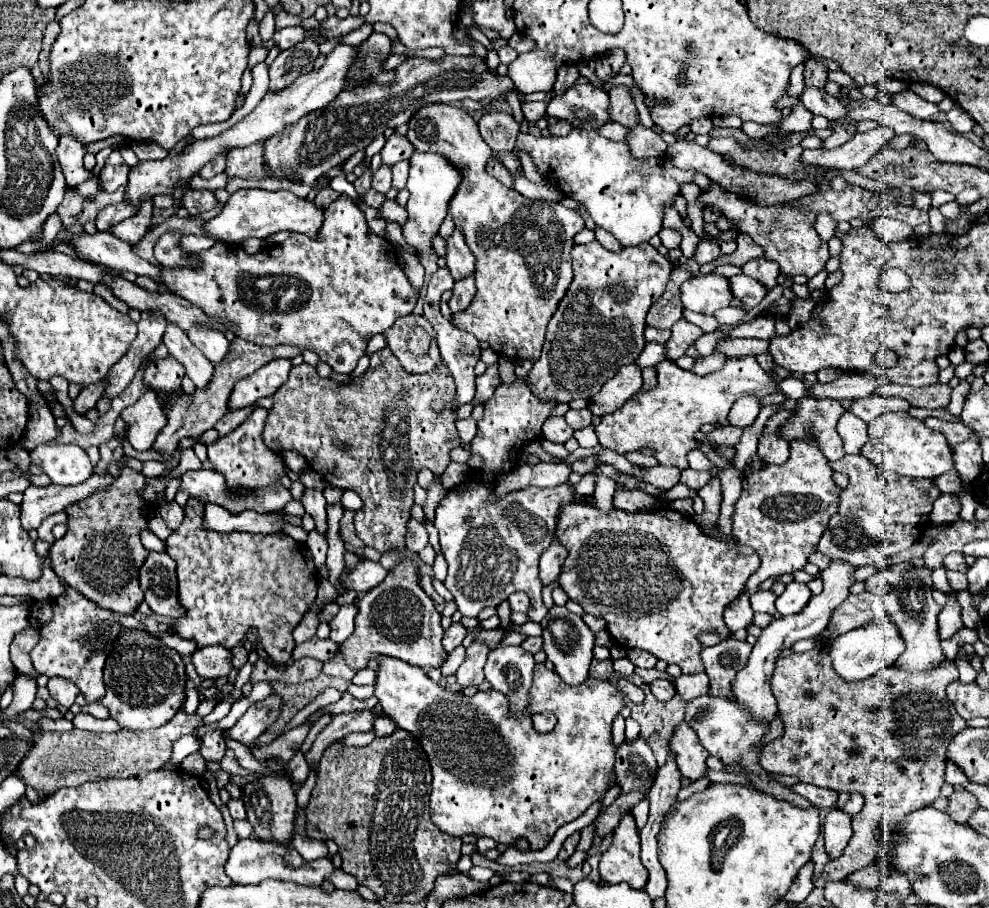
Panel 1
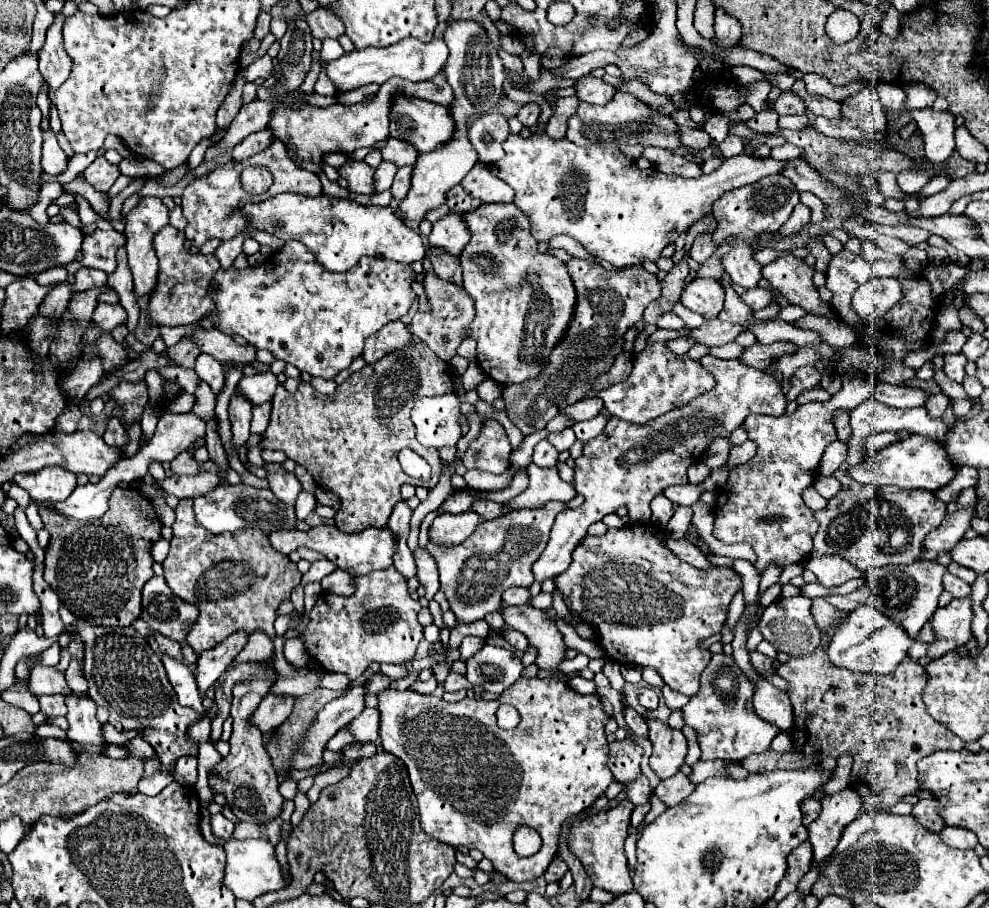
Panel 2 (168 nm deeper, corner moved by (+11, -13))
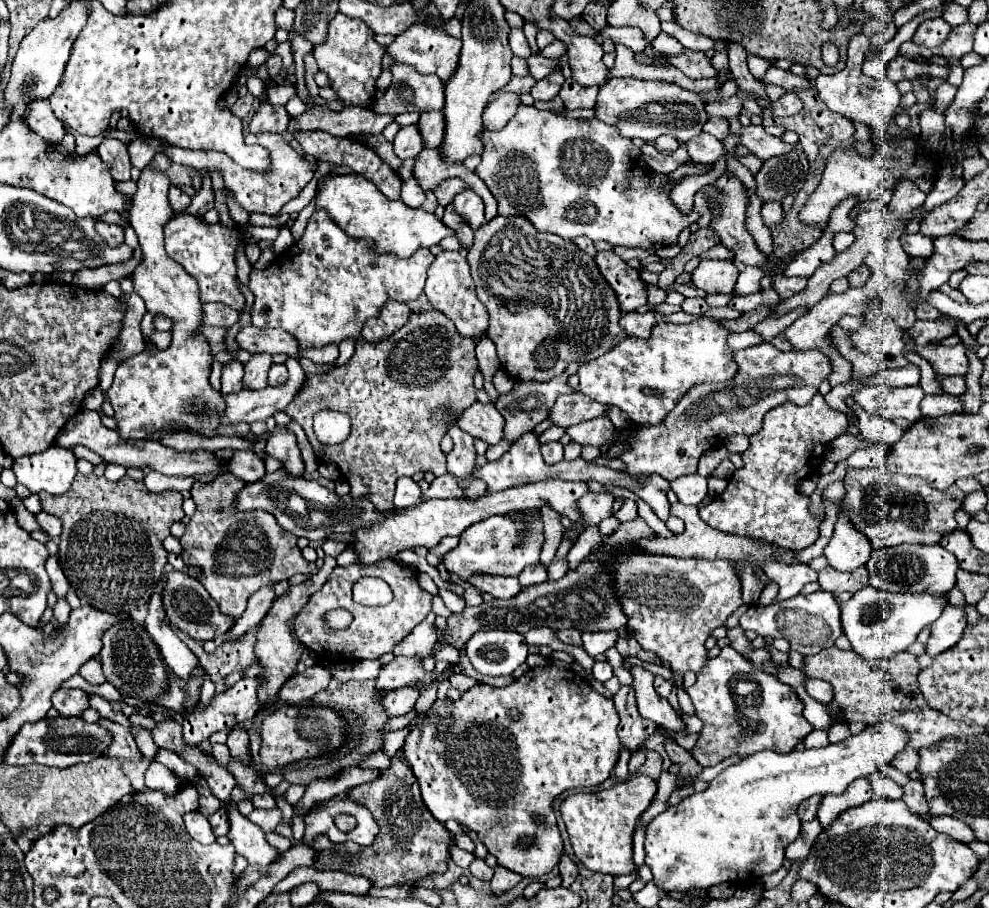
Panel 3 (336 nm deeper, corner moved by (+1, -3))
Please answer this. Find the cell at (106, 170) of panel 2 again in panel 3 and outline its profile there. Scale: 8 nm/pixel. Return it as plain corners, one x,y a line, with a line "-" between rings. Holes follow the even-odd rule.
107,137
101,145
99,145
99,155
103,161
111,163
111,175
115,181
129,181
131,179
131,161
129,161
129,153
127,153
127,145
121,143
119,139
111,139

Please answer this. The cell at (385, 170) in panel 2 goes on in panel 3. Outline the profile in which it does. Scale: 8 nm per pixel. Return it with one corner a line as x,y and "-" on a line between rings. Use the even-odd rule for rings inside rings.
407,125
407,127
401,127
399,133
395,135
395,153
399,155
399,159
413,159
419,155
419,151
423,151
425,143
423,143
423,137
417,129
417,125

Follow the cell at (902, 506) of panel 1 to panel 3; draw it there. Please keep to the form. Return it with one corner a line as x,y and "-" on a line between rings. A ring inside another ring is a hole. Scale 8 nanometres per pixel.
847,469
845,507
851,523
869,539
873,549
895,547
901,543
939,543
941,537
957,527
955,511
961,507
965,493
959,487
935,491
919,477
891,473
887,469
-
897,517
897,531
893,531

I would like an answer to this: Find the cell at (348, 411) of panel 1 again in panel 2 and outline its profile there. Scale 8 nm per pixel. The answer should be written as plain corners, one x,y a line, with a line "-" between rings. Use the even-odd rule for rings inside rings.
413,343
411,347
399,349
397,353
391,353
389,357
383,357
381,361
373,365
365,365
361,371
353,373
349,379
345,379
333,395
319,395
311,383
301,381
297,391
291,393
283,385
277,385
277,393
271,401
271,419
269,427
261,437
261,449
275,449
283,451
287,459
293,459
297,465
305,467
309,475
313,475
315,483
319,487
325,487
333,491
341,499
341,509
335,515
335,525
339,531
345,533
361,533
367,527
387,527
387,519
393,513
393,507
399,497
399,487
403,483
413,483
413,485
424,485
428,489
433,489
439,481
441,475
441,457
439,449
433,447
423,447
415,439
415,427
411,423
409,411
413,409
413,401
417,397
429,397
429,395
445,395
451,393
451,367
441,361
433,351
423,349
421,343
-
403,447
411,447
415,453
419,453
429,465
432,473
428,482
421,479
413,479
407,473
403,473
397,453

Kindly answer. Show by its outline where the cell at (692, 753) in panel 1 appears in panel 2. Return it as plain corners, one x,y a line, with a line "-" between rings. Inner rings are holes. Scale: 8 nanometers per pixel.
649,721
649,739
653,743
649,767
657,773
659,779
673,777
685,763
687,755
685,735
661,721

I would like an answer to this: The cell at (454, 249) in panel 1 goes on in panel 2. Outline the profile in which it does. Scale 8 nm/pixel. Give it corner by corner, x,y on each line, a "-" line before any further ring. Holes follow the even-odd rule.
449,213
441,221
433,223
433,233
429,235
429,247
441,249
451,257
459,257
467,241
469,241
469,229
465,229
461,215

